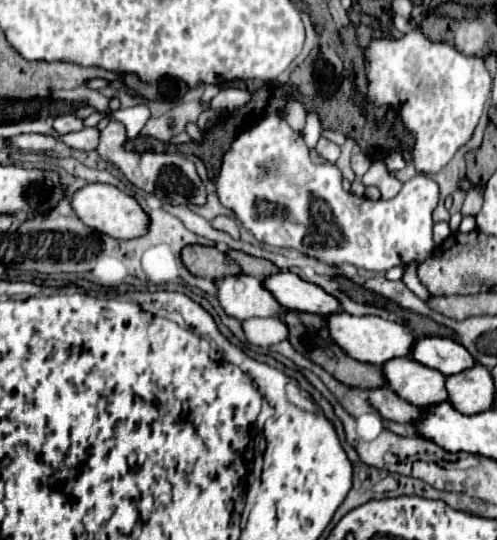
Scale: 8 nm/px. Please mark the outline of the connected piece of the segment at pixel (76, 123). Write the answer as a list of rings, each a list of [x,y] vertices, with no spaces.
[[[72,113],[56,117],[53,122],[53,128],[59,134],[80,131],[84,127],[83,121],[76,118]]]

